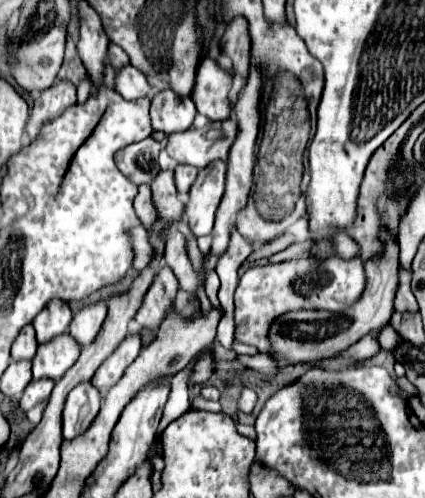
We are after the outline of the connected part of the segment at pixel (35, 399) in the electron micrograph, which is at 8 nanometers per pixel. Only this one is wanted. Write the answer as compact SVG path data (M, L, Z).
M52 379L30 381L28 387L24 389L22 399L20 399L20 407L22 407L24 411L28 411L28 409L32 409L36 403L40 403L40 401L48 401L48 395L52 393L52 387L54 387Z

